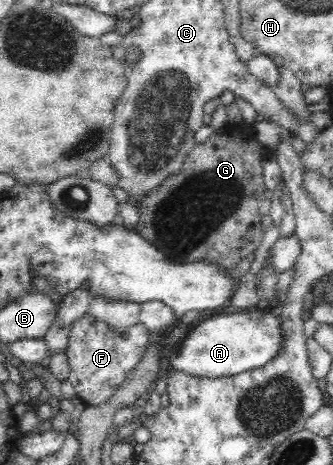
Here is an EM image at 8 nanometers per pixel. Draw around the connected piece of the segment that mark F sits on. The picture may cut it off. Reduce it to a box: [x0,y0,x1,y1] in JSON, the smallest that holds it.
[65,313,150,406]

